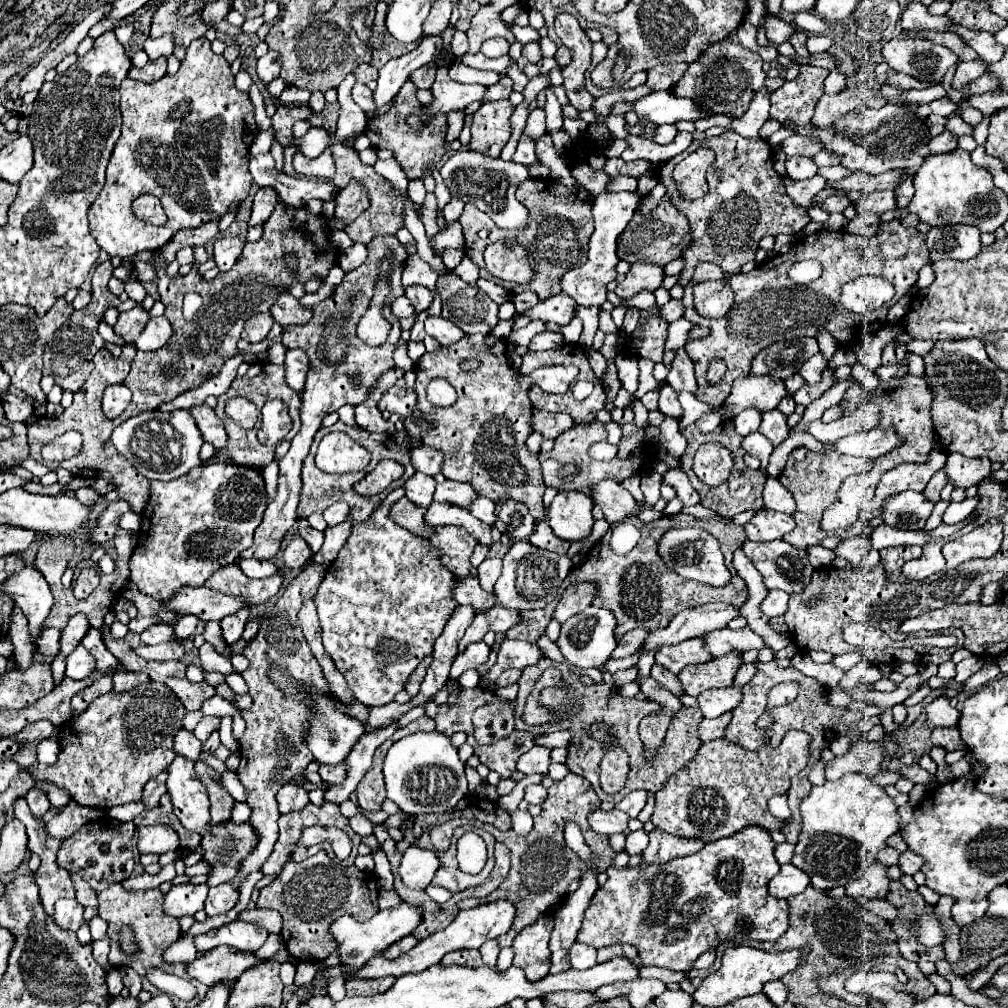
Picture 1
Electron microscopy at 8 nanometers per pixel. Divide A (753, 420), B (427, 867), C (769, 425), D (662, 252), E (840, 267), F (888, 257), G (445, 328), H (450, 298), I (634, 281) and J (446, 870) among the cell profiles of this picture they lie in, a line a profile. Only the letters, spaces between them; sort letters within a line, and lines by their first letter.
A
B
C
D
E F
G
H
I
J

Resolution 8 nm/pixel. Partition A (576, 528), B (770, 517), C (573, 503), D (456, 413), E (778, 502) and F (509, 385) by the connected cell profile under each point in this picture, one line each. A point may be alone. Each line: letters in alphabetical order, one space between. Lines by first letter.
A C
B
D F
E

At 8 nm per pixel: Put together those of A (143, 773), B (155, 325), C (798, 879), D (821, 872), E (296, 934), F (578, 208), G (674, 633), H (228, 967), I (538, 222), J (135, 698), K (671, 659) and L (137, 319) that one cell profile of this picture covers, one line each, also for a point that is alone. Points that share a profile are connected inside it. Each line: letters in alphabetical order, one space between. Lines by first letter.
A J
B
C
D
E
F I
G
H
K
L

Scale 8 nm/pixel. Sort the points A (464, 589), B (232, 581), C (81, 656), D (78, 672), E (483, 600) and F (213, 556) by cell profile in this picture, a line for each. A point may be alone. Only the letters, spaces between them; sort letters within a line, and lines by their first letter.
A E
B
C D
F

